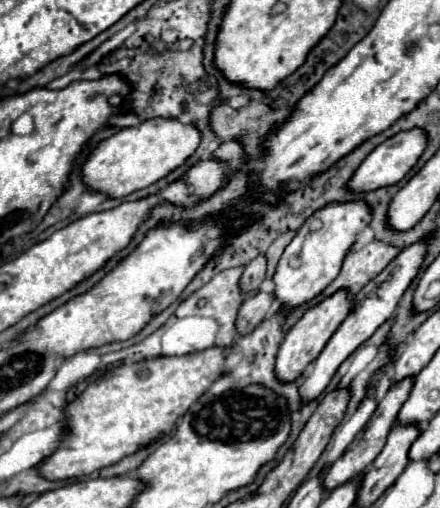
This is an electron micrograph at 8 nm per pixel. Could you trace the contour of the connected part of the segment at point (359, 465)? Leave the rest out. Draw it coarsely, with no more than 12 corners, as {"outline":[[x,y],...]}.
{"outline":[[414,376],[396,382],[346,452],[328,468],[326,490],[348,482],[384,448]]}

